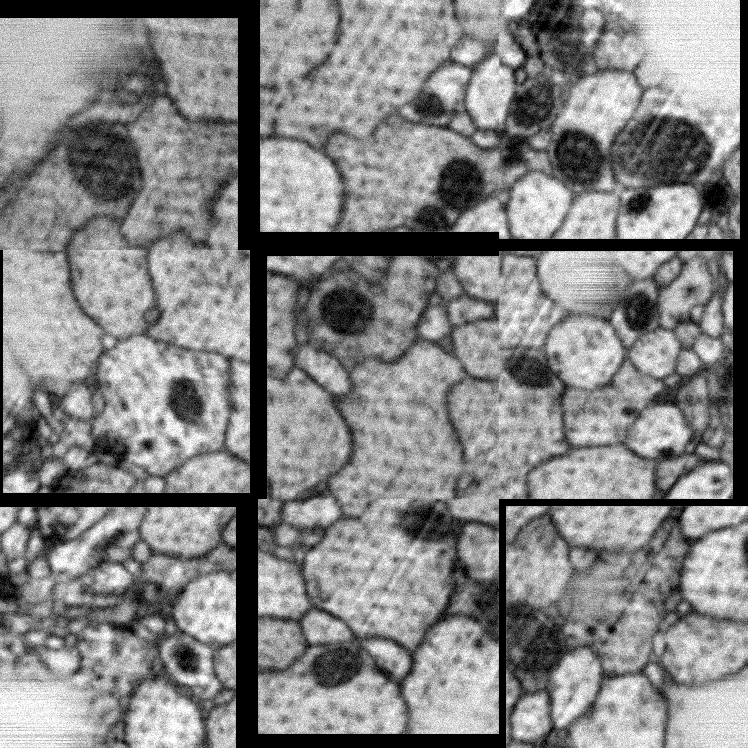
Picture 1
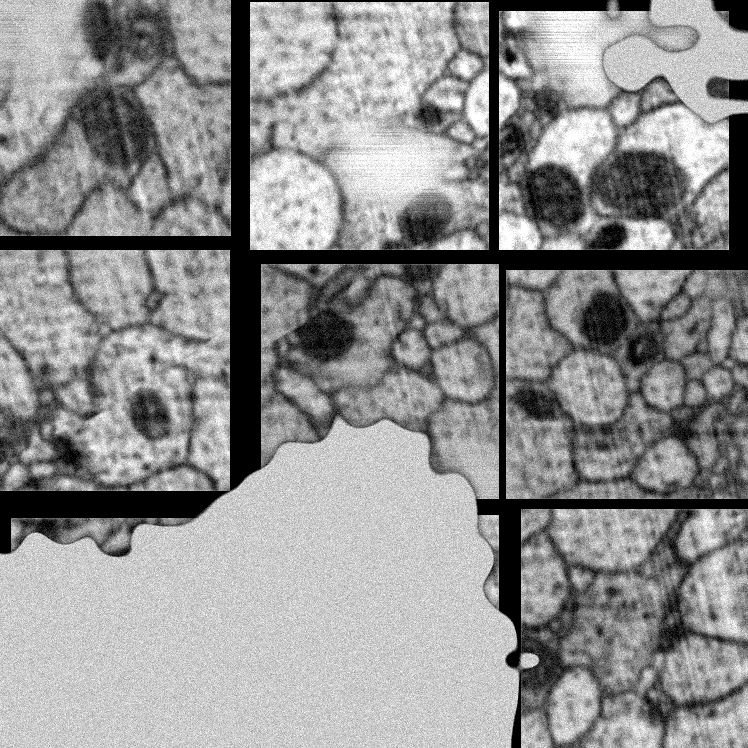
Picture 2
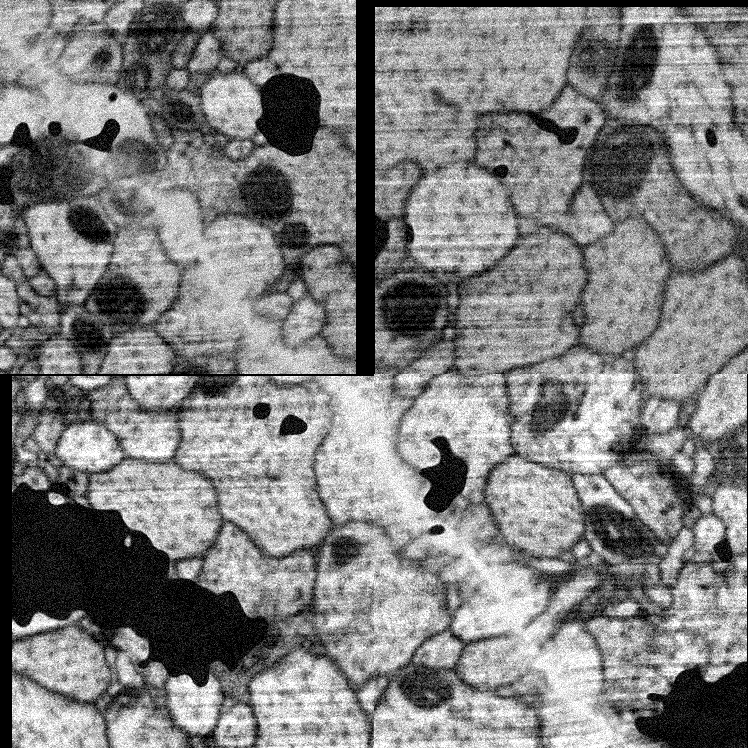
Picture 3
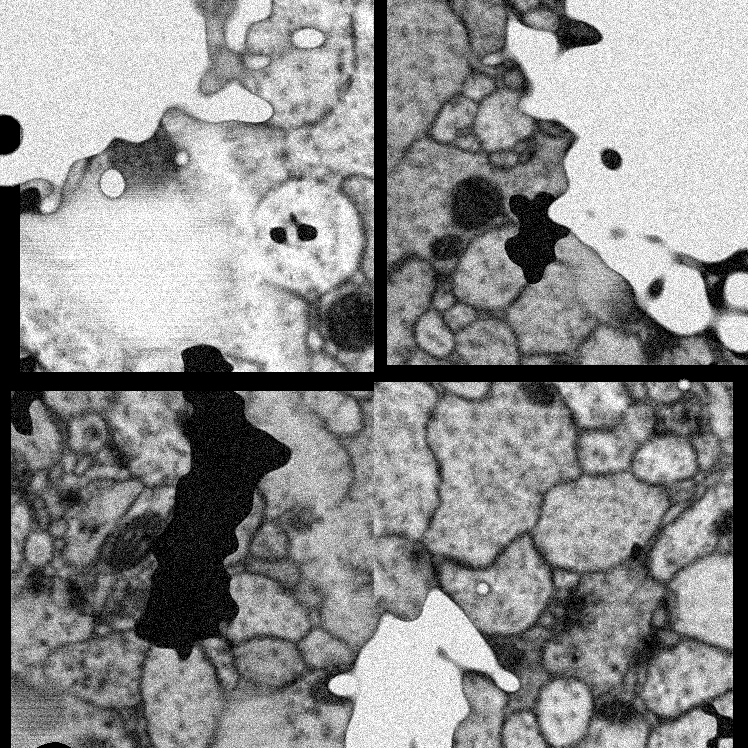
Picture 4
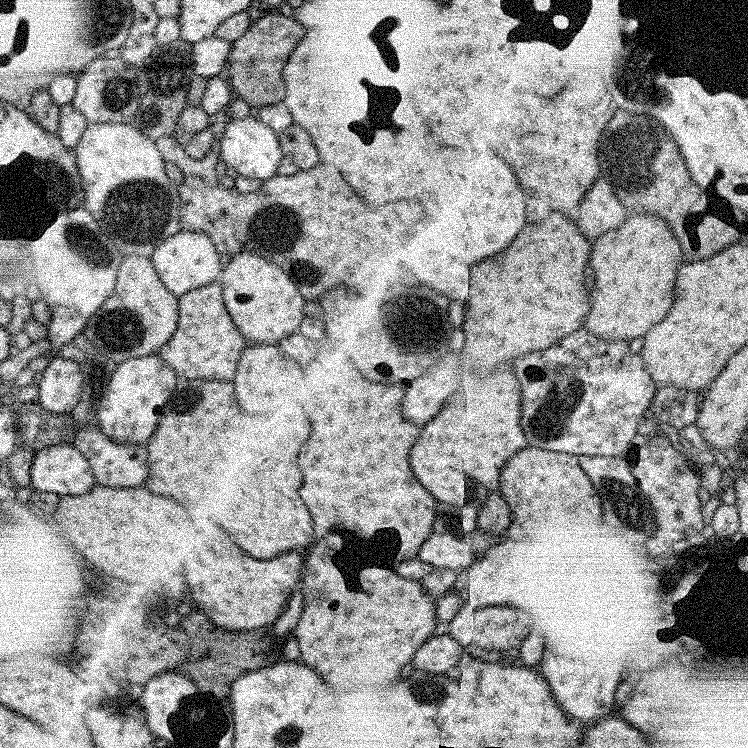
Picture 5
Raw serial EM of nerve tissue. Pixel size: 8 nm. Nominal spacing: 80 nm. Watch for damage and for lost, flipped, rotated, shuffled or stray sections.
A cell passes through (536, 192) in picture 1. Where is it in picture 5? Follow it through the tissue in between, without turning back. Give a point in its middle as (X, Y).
(189, 260)

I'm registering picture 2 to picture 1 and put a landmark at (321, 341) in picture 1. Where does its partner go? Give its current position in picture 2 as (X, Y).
(298, 361)

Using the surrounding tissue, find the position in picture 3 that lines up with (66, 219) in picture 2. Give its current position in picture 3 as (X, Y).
(672, 242)

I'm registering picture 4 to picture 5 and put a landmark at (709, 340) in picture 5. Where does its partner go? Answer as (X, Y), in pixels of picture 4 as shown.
(63, 354)

